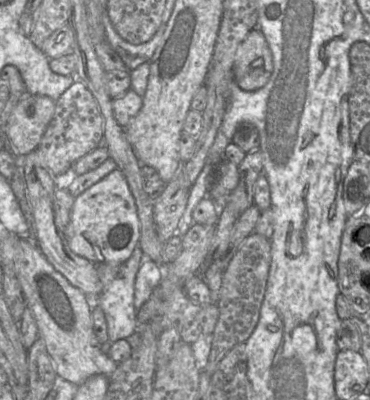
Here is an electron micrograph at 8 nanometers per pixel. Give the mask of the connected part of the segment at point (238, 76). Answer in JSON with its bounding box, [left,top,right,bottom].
[233,28,273,92]

